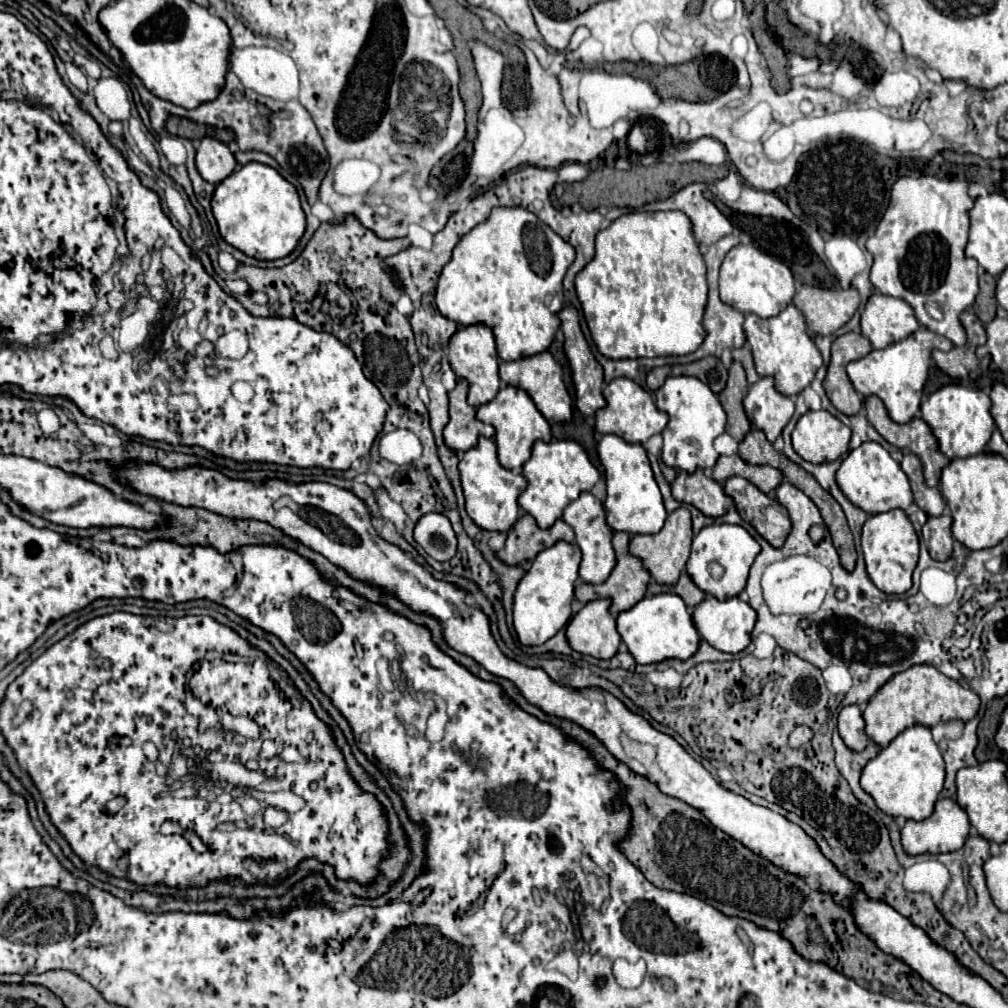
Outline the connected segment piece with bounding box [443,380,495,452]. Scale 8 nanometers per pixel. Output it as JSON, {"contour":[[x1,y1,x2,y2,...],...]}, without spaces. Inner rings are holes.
{"contour":[[457,380,457,386,449,392,449,424,443,430,445,446,459,452,471,450,479,436,493,438,495,428,475,418,475,408,467,404,467,380]]}

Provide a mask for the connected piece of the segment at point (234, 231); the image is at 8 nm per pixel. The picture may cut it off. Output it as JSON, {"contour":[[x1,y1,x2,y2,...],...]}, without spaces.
{"contour":[[249,162,217,184,211,210,221,238,257,260,277,260,291,254,305,232,305,212,299,194,277,170,267,164]]}

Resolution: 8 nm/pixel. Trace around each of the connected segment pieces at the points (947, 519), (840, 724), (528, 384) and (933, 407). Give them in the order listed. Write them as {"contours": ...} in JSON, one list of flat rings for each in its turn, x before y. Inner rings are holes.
{"contours":[[[945,512,941,516,928,517,922,528,921,536,930,536,928,549,931,558,947,560,953,552,953,534,951,534,951,514]],[[851,704,851,706,845,706,841,712,839,712,839,718,837,718,837,728,839,728,839,734,843,738,843,742,851,748,851,750,863,750,867,746,867,734,865,734,865,722,863,722,863,716,861,716,861,710,859,706]],[[541,352,539,356,529,356,515,362,499,362,499,376,505,384,523,388,531,400,535,402,537,410,549,420,549,422,567,422,573,416,573,400,569,398,565,384,563,384,563,370,555,362,555,358,549,352]],[[949,384,939,388,921,404,923,420,931,424,931,430,939,440,939,448,947,458,967,458,981,454,985,450,995,428,989,410,991,410,991,398,985,392,959,384]]]}

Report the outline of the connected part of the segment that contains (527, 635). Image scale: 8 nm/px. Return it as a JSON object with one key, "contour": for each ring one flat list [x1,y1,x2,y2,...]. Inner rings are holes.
{"contour":[[557,542,537,554,531,568,521,578,513,600,513,628,523,646,541,646,569,622,579,562,581,550,577,544,569,542]]}

